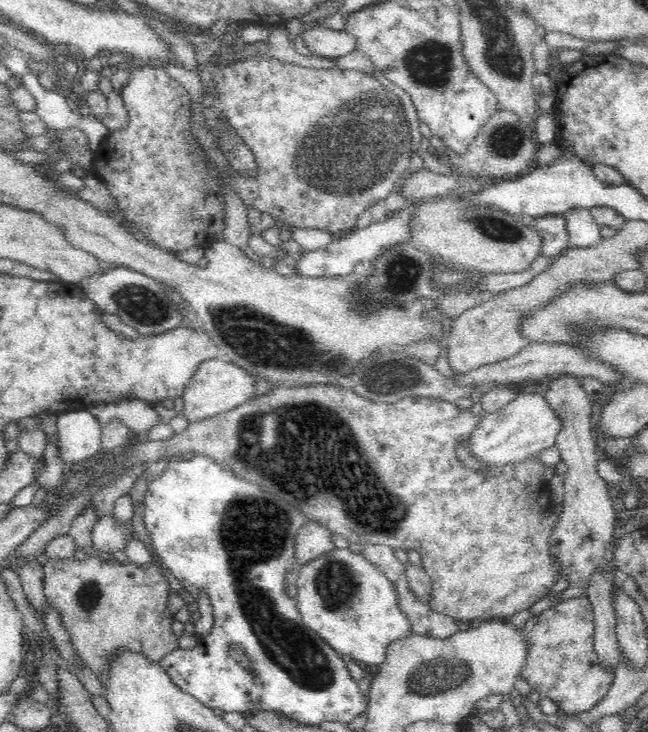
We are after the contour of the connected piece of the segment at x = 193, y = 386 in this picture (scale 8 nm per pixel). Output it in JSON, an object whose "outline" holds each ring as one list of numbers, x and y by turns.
{"outline":[[222,356,208,360,198,368,192,380,186,385,182,396,184,406,181,412,189,423,228,412,256,396,257,381,254,375,246,373,244,369,230,363]]}

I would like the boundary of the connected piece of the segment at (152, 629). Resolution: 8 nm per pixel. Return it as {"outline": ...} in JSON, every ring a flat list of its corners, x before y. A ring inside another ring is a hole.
{"outline":[[86,556,85,559,79,560,73,558,64,558,64,560,52,560,47,559,45,565,43,566,43,570,45,573,44,578,44,590,45,597,47,598,47,602,49,606,56,609,56,612,61,616,61,622,64,625,64,628,70,634,70,640,78,658,80,658,80,662,87,666,95,672,96,674,100,674,102,676,100,678,101,682,106,682,106,674,108,674,108,670,110,670,110,660,118,654,118,652,122,652,122,650,127,650,128,652,140,652,142,653,152,664,159,663,164,656,170,654,173,650,178,648,178,637,173,633,172,625,174,622,174,616,168,610,168,595,172,593,172,590,168,586,168,581,163,575,163,568,158,568,154,564,153,561,150,564,146,564,146,566,138,566,134,564,128,559,129,563,122,565,122,563,116,561,115,559,109,557,106,561,103,559,99,559,96,556]]}

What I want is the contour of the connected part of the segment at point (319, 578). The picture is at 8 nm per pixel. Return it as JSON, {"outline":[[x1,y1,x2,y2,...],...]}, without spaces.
{"outline":[[334,548,316,560,310,560,304,564,298,573,297,586,298,610,302,620,316,634,319,634,338,654,350,656,358,663,370,664,380,667,386,660,386,650,392,642,408,638,412,632,410,619,404,615,404,611,398,605,398,593,394,587,394,581,386,577,386,574,372,564,362,553,350,551,346,548]]}

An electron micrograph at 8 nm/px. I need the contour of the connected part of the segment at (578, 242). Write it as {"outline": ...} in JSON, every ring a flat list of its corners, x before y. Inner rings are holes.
{"outline":[[582,206,570,208,568,212,564,212,564,217,570,247,588,248,598,246,602,242,600,225,590,214,589,208]]}

